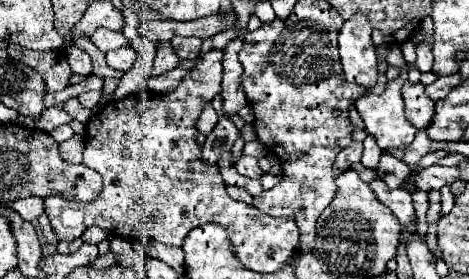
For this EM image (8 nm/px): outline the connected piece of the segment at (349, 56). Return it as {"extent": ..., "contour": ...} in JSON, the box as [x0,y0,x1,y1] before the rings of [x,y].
{"extent":[338,16,378,88],"contour":[[[352,16],[338,32],[340,36],[340,64],[348,82],[372,88],[378,78],[376,48],[372,44],[372,28],[366,16]]]}

